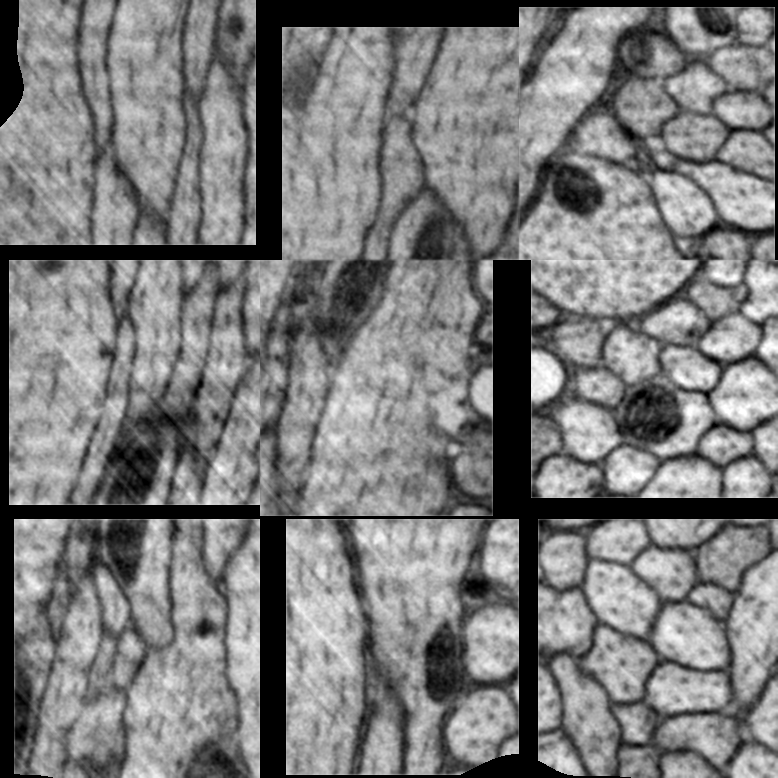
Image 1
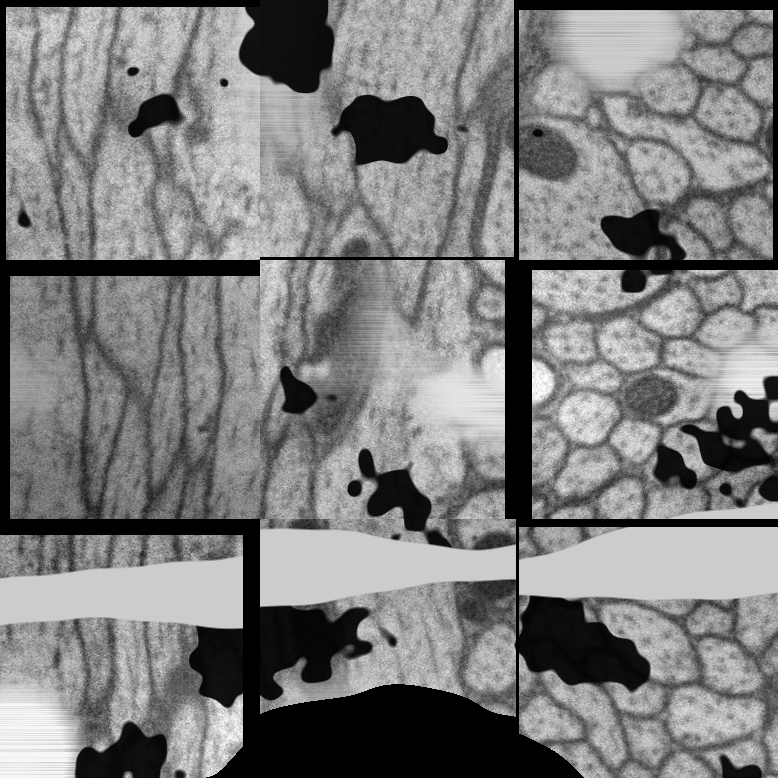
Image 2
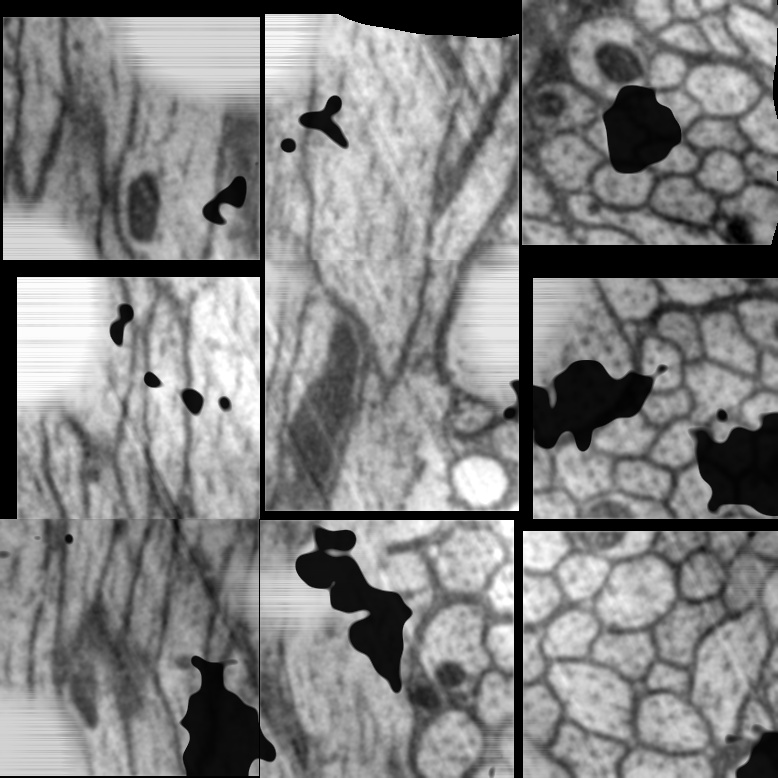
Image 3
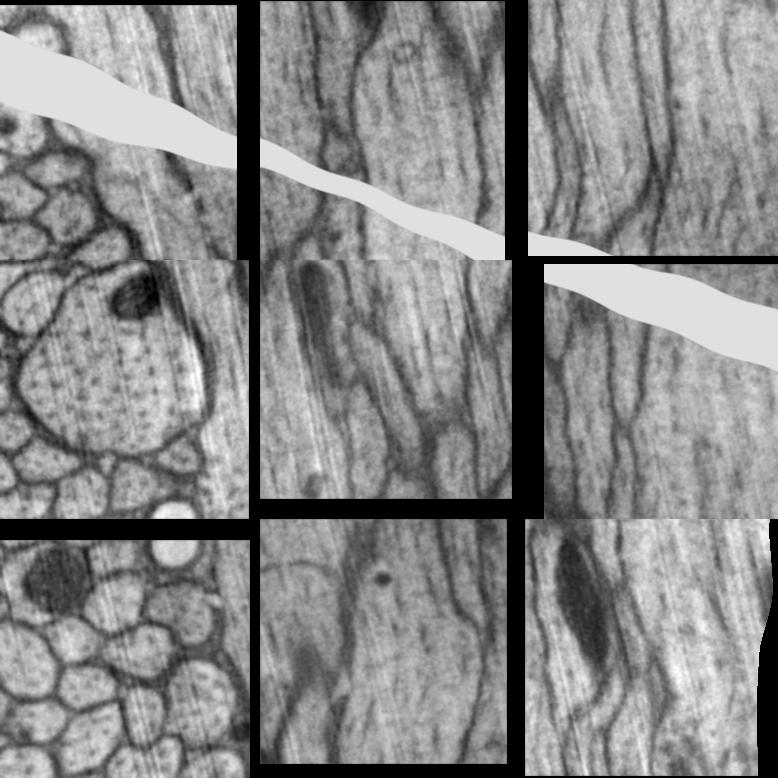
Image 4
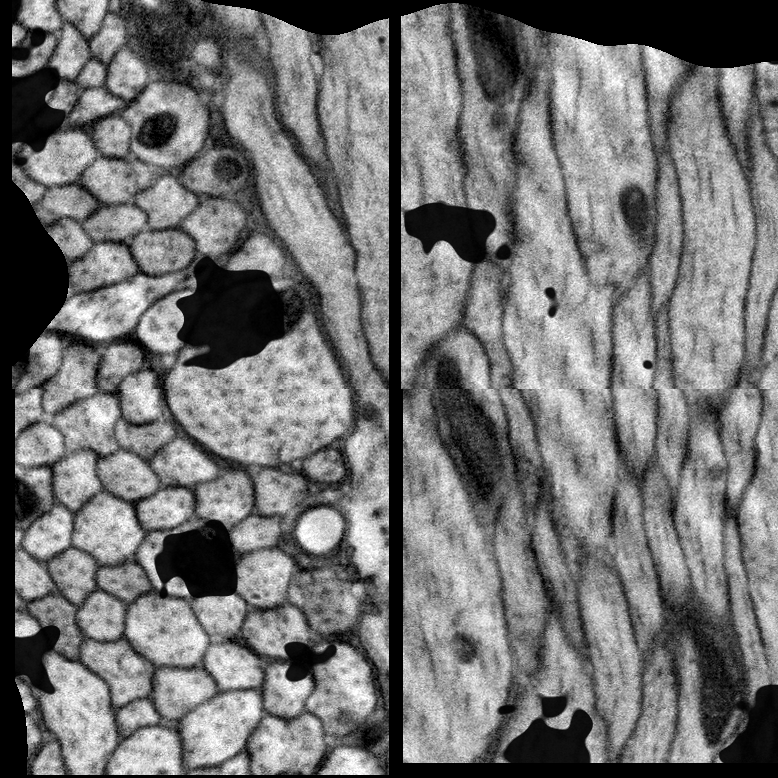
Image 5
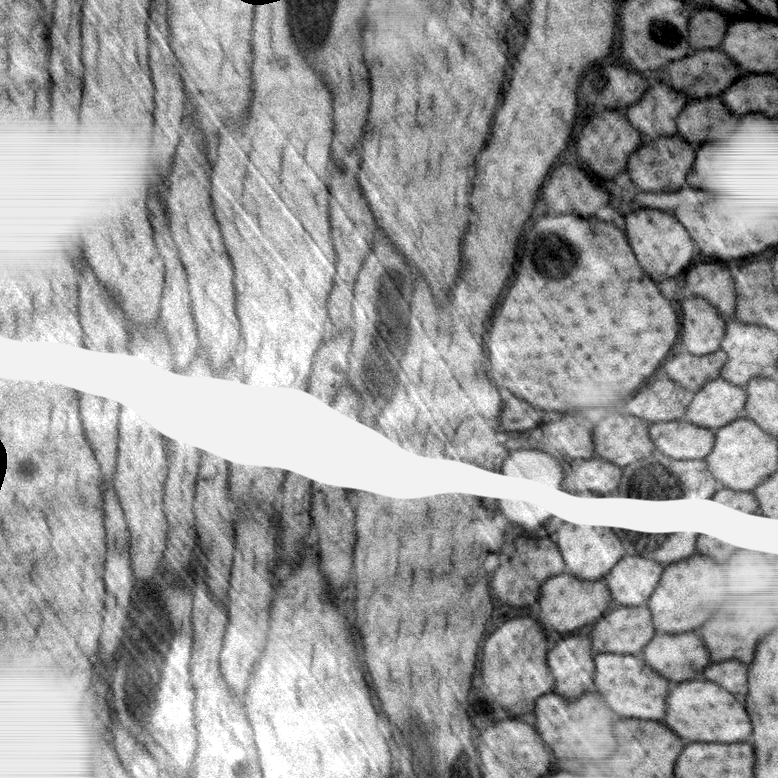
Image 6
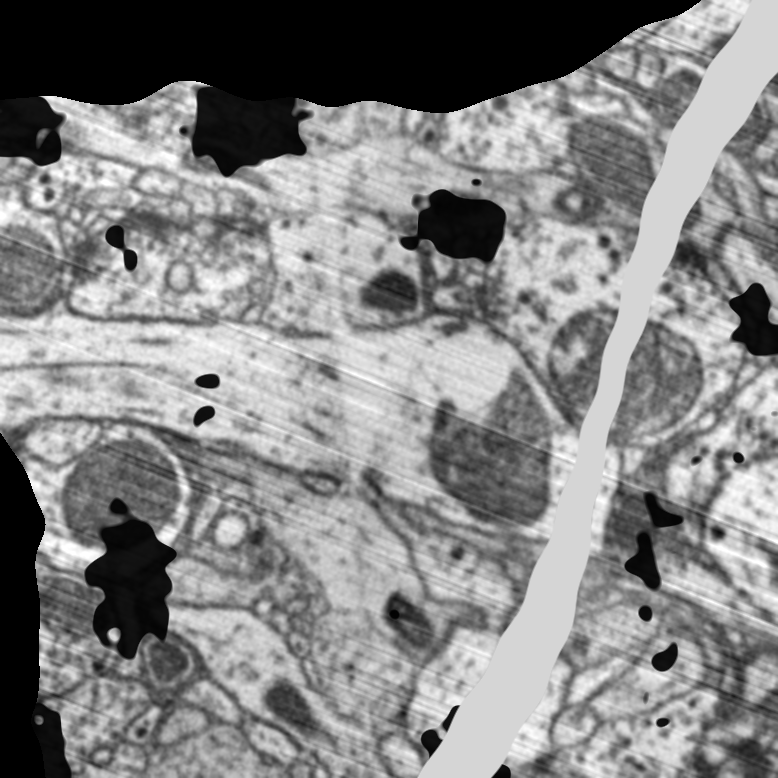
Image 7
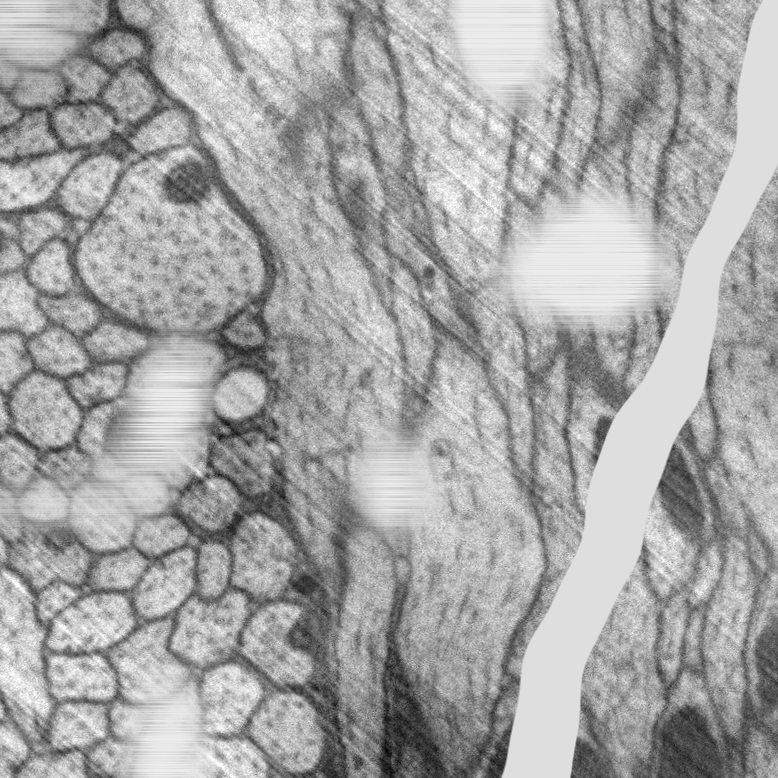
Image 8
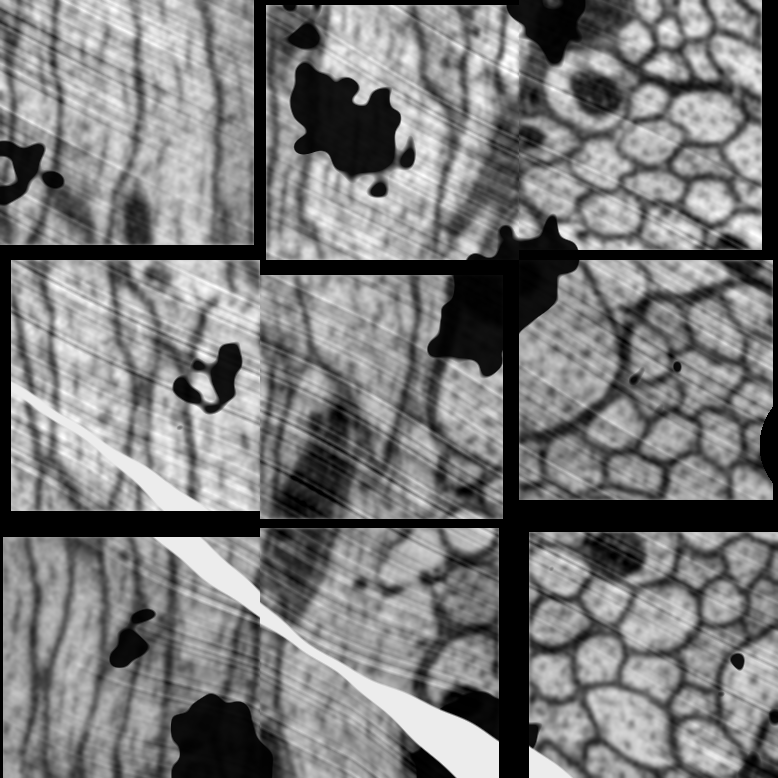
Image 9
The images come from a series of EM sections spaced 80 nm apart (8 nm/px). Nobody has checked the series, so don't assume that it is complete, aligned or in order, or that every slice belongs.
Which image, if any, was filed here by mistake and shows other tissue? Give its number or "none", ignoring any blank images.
7

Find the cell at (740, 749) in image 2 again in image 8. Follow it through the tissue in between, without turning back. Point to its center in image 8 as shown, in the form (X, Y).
(79, 725)

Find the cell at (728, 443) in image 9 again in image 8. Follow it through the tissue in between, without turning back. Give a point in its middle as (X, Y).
(6, 359)

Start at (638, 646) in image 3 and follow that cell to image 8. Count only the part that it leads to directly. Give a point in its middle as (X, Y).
(123, 569)

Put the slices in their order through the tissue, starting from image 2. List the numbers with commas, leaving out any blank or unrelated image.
2, 9, 3, 5, 1, 6, 4, 8

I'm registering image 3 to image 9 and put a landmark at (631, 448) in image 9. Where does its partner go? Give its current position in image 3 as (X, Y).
(642, 453)

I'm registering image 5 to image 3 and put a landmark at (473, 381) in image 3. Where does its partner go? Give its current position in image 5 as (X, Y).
(323, 431)

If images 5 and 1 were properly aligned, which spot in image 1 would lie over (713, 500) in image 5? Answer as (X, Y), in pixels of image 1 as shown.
(140, 335)

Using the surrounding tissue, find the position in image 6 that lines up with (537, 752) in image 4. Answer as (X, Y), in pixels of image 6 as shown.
(210, 772)

